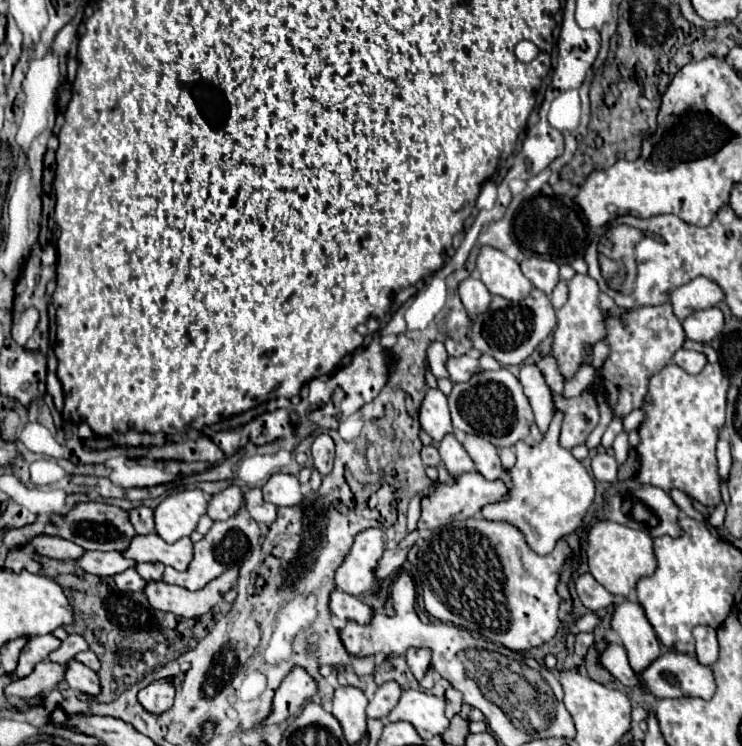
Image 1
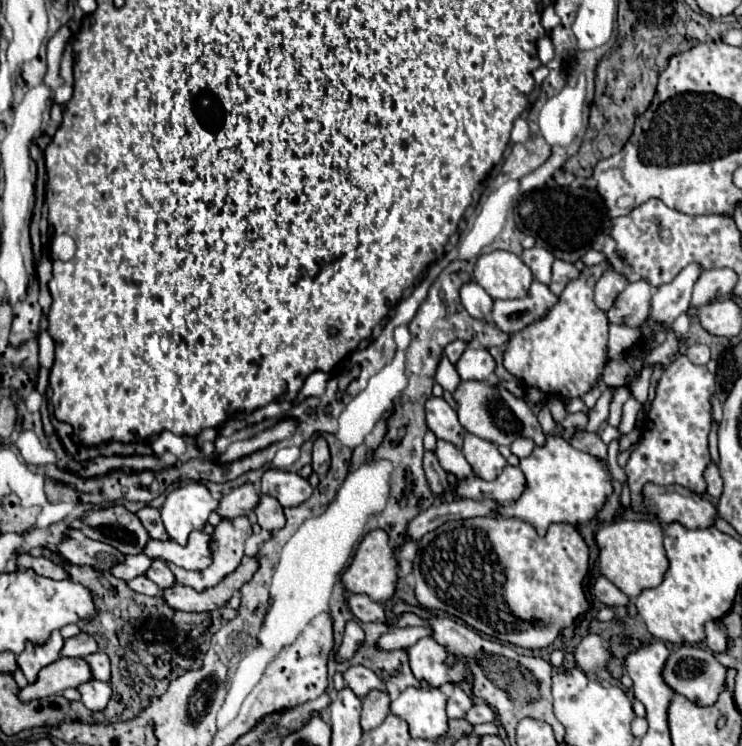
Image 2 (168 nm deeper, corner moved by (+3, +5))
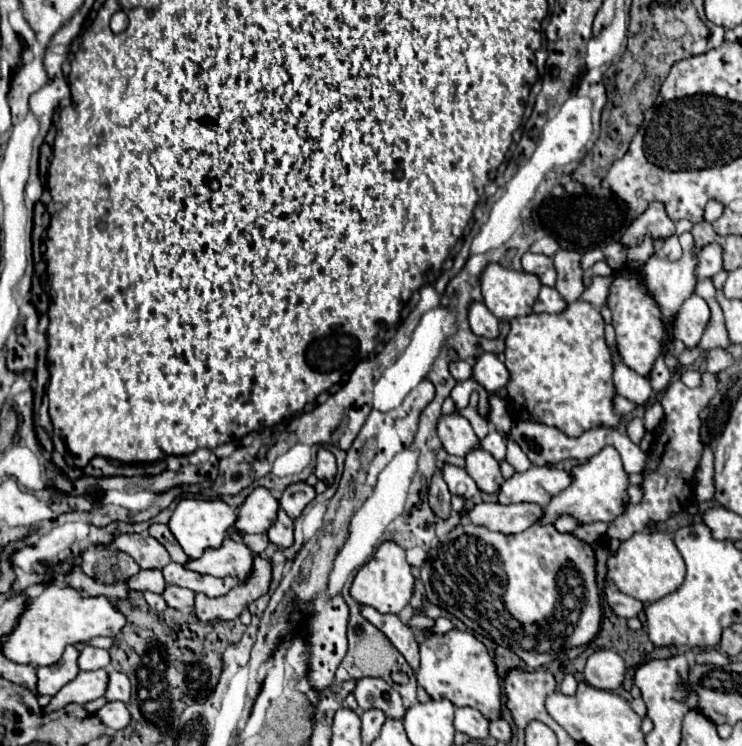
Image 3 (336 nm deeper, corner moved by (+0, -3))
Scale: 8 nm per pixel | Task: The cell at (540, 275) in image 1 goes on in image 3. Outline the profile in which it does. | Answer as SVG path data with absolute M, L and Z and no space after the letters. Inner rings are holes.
M526 252L522 256L522 268L526 272L532 272L540 278L542 284L546 286L554 286L556 282L556 270L554 270L554 264L552 264L552 258L550 256L544 256L544 254L532 254L532 252Z

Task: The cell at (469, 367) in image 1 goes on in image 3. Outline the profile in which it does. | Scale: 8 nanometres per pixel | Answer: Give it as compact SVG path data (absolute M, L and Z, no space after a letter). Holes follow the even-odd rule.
M484 352L474 368L472 368L472 378L482 384L488 392L498 392L508 384L508 370L506 366L496 358L496 354Z

